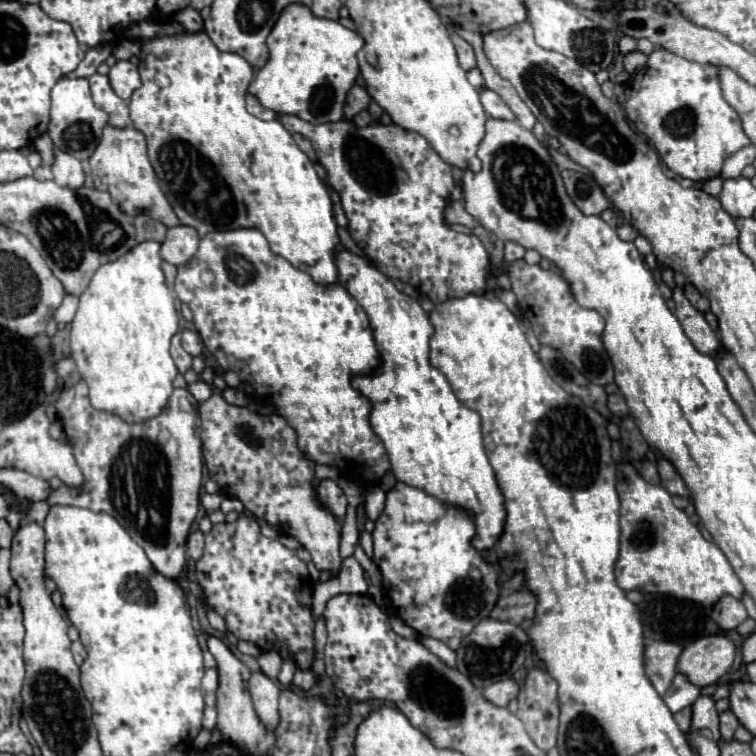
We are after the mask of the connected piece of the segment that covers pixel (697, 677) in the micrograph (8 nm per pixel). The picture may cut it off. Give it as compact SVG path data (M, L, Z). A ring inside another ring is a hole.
M713 634L689 643L679 658L677 668L687 674L695 686L709 686L731 670L733 660L733 642L727 636Z

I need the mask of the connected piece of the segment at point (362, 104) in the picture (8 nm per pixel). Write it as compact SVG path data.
M353 86L353 90L349 90L347 94L347 102L345 102L345 120L351 120L355 114L359 114L361 110L367 110L369 106L369 94L365 92L365 88L361 86Z

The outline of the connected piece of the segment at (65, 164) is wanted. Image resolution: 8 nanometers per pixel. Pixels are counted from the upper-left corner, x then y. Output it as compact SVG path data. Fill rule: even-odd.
M55 150L55 164L53 164L53 176L59 186L65 188L81 188L85 182L85 174L81 168L81 162L73 158L71 154L65 154L61 150Z

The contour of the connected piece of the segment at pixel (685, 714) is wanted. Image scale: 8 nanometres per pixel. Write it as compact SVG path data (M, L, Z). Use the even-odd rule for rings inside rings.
M691 706L675 712L675 722L677 722L677 726L687 734L687 732L689 732L689 726L691 726Z

